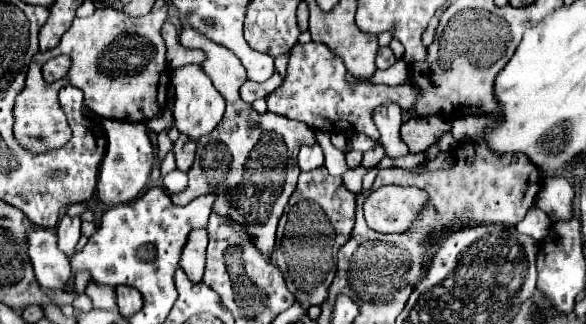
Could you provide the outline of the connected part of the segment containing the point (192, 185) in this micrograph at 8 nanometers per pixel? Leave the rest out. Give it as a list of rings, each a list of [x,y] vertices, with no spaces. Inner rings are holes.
[[[185,26],[181,30],[179,40],[185,48],[197,48],[205,52],[201,68],[225,98],[227,108],[217,128],[211,134],[199,138],[195,162],[187,172],[189,186],[179,194],[171,194],[171,200],[179,206],[185,206],[203,194],[217,194],[219,198],[215,200],[213,212],[229,216],[233,222],[241,224],[249,234],[253,234],[257,248],[265,256],[271,256],[275,246],[277,222],[297,186],[297,178],[301,172],[297,168],[297,152],[301,146],[315,144],[315,130],[285,116],[277,116],[271,112],[259,114],[249,104],[245,104],[239,96],[239,88],[247,80],[245,68],[229,48],[207,40],[191,26]],[[267,118],[273,118],[273,124],[267,124]]]

